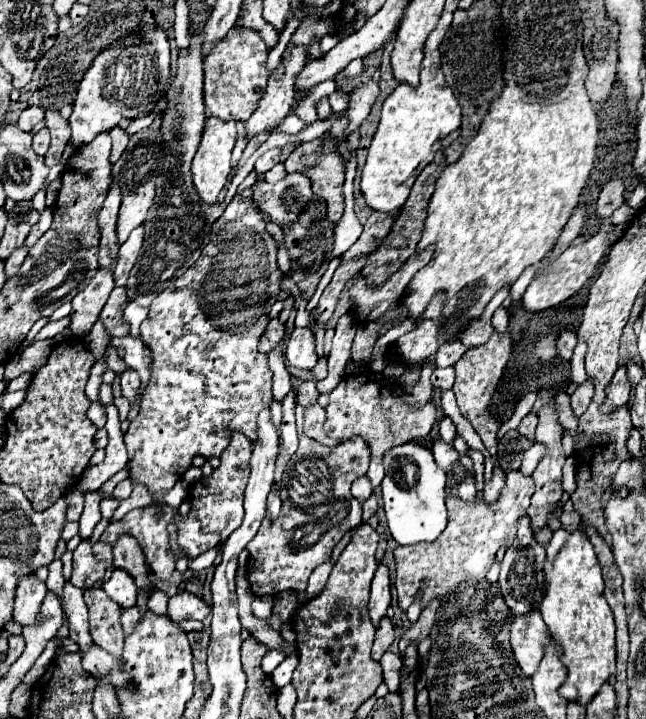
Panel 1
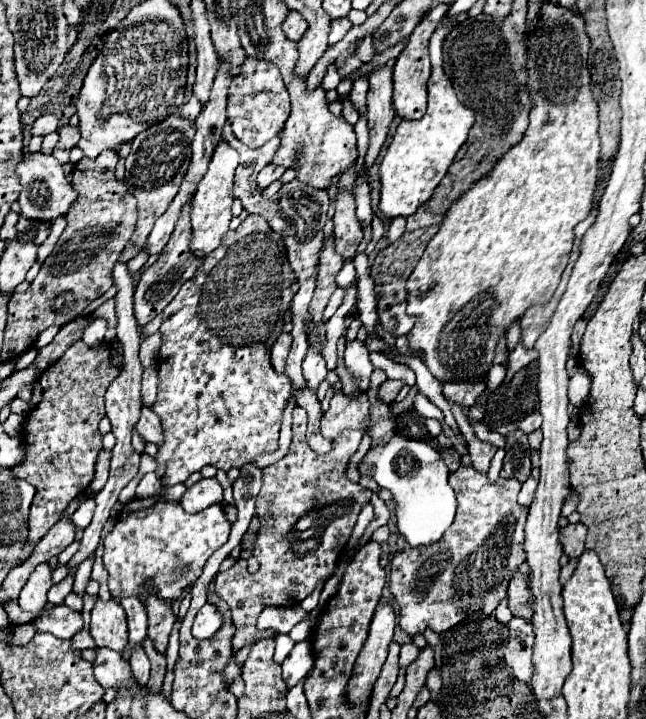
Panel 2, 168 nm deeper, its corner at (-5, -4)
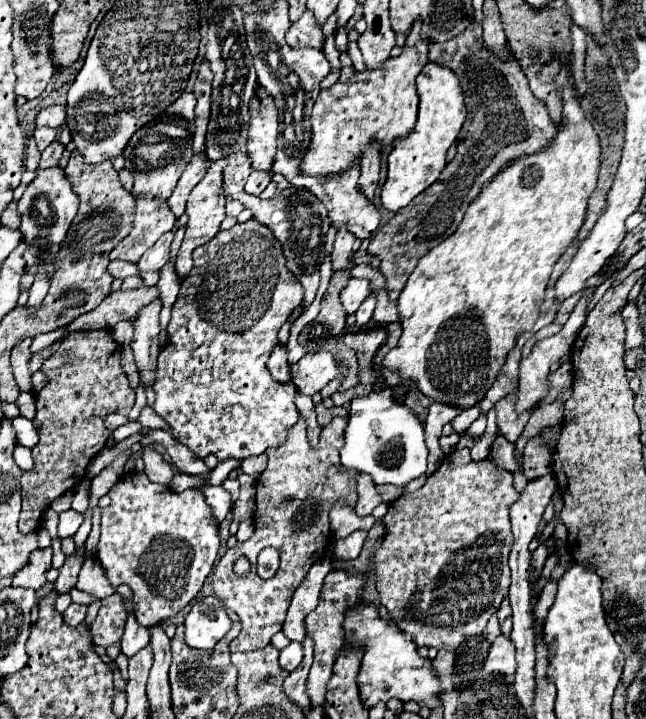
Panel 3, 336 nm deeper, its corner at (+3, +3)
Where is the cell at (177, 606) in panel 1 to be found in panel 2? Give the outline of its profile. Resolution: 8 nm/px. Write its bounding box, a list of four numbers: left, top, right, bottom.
[193,604,223,640]

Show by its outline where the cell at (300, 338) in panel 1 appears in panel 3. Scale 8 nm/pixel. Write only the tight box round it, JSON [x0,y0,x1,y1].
[291,351,337,395]

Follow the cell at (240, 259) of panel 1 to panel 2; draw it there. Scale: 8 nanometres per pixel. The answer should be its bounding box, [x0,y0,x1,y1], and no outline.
[153,216,299,486]

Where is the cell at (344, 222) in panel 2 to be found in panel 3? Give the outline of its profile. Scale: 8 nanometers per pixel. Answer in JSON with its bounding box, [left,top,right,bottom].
[331,229,355,271]

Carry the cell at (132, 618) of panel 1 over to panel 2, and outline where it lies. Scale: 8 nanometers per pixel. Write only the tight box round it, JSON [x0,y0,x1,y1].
[129,648,151,686]

